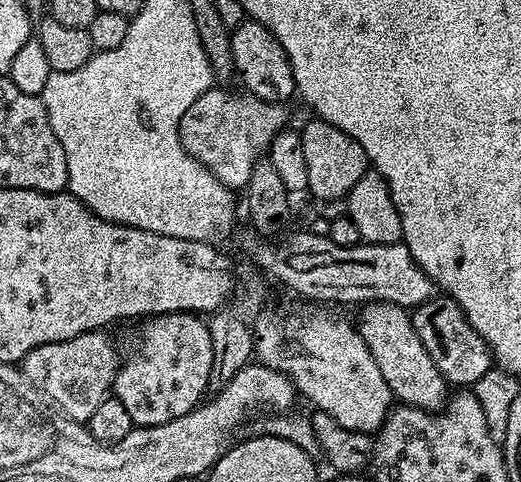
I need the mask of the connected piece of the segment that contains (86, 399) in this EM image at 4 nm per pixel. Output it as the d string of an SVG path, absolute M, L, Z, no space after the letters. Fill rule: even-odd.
M105 329L89 330L87 334L72 336L72 340L60 340L56 344L40 344L40 348L32 348L32 352L23 356L20 363L23 379L37 393L49 399L64 417L81 424L89 423L92 412L96 412L96 408L100 408L100 404L104 404L104 400L111 397L120 365L118 350L106 334L109 333Z

